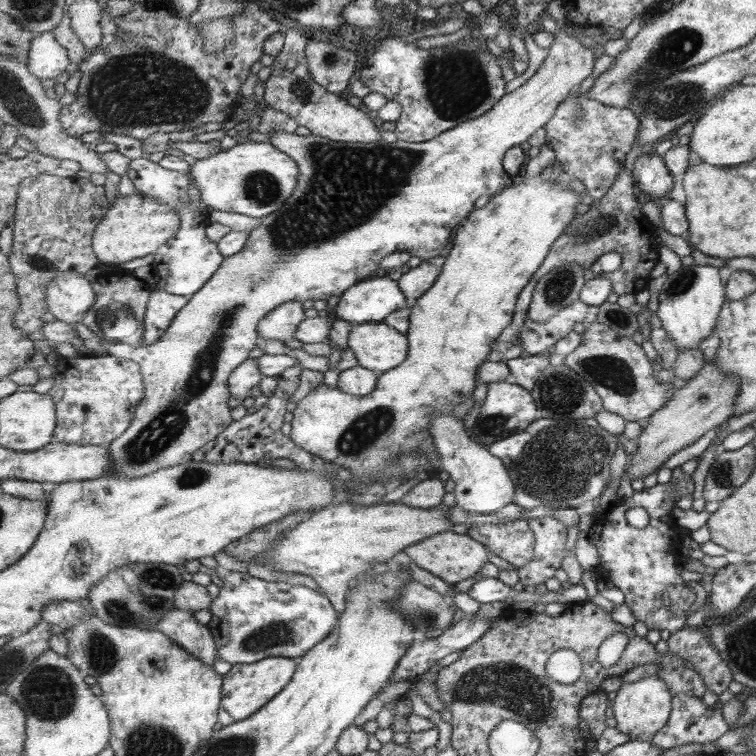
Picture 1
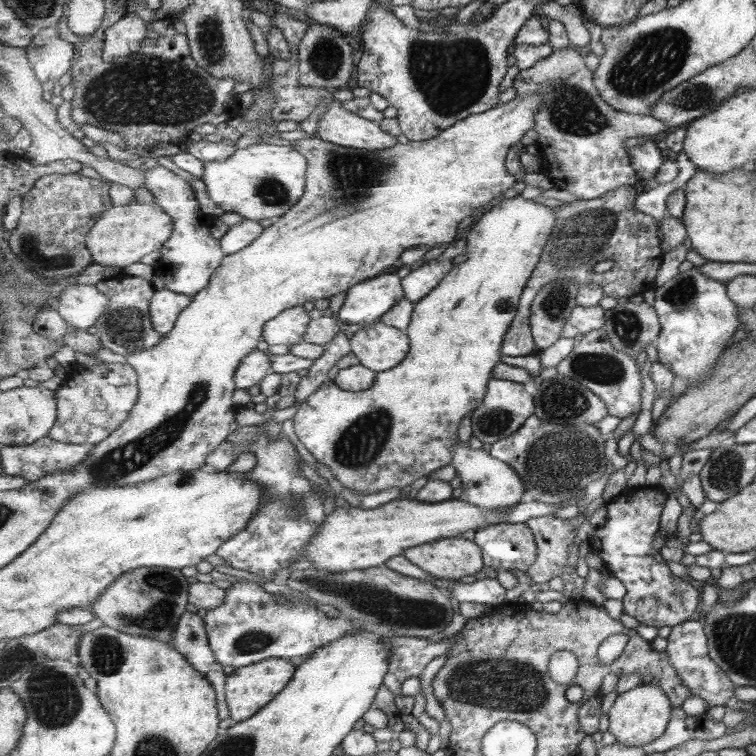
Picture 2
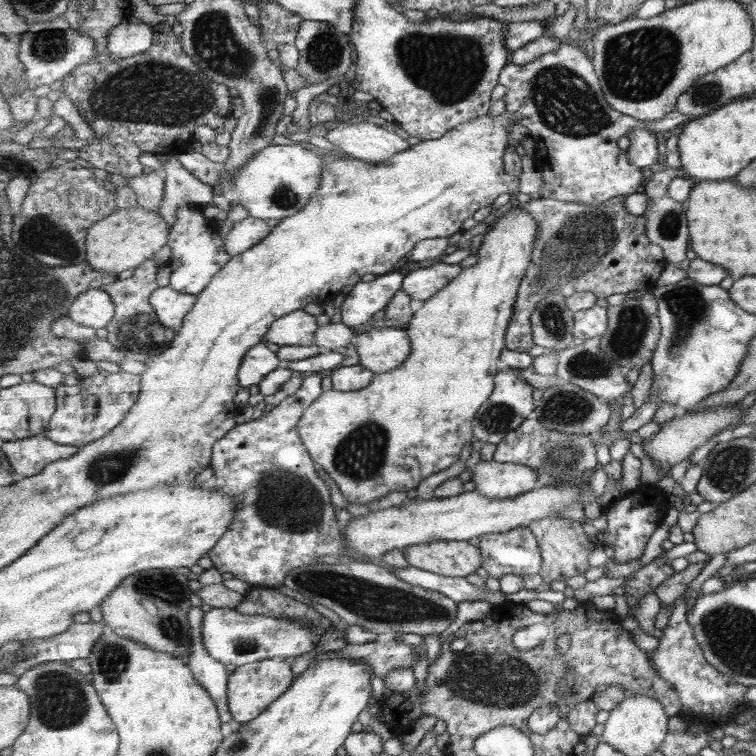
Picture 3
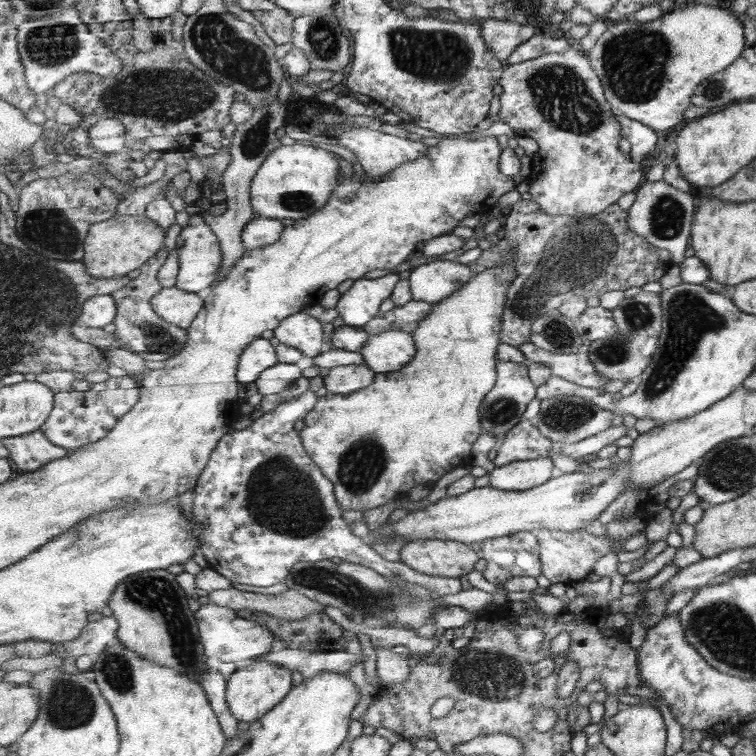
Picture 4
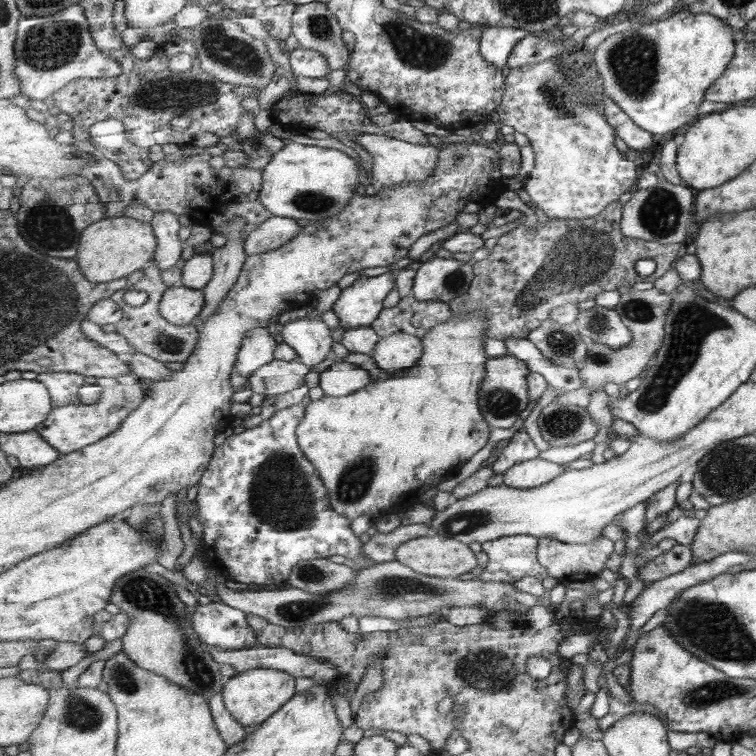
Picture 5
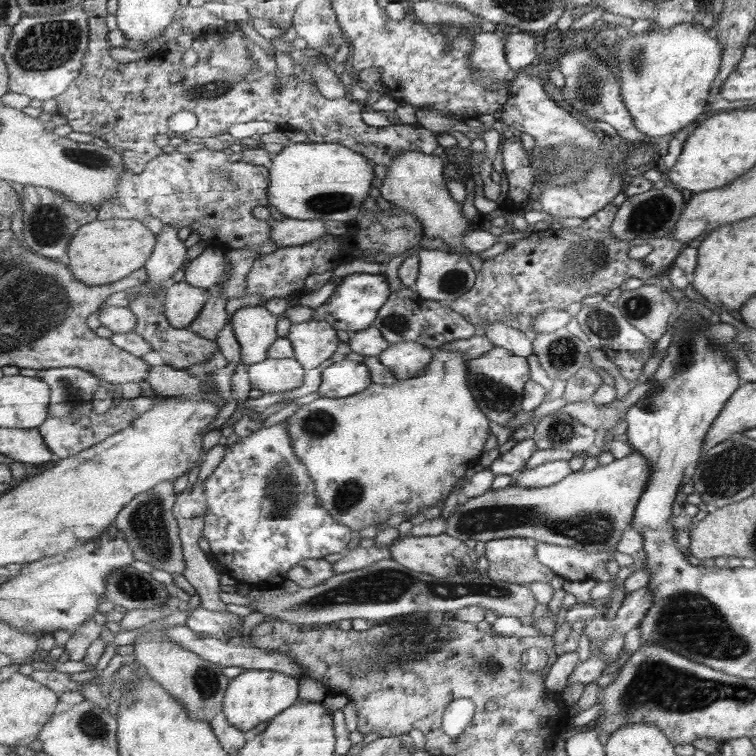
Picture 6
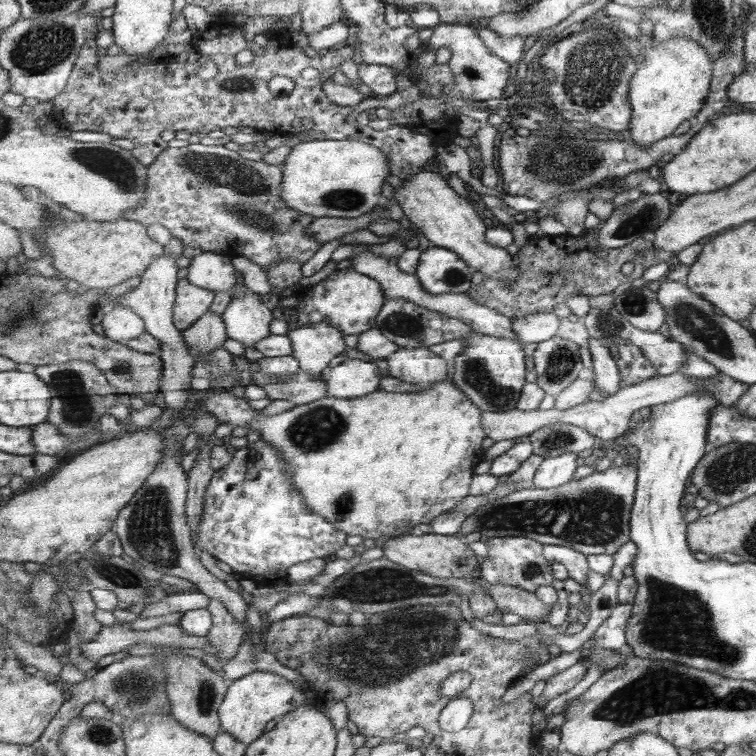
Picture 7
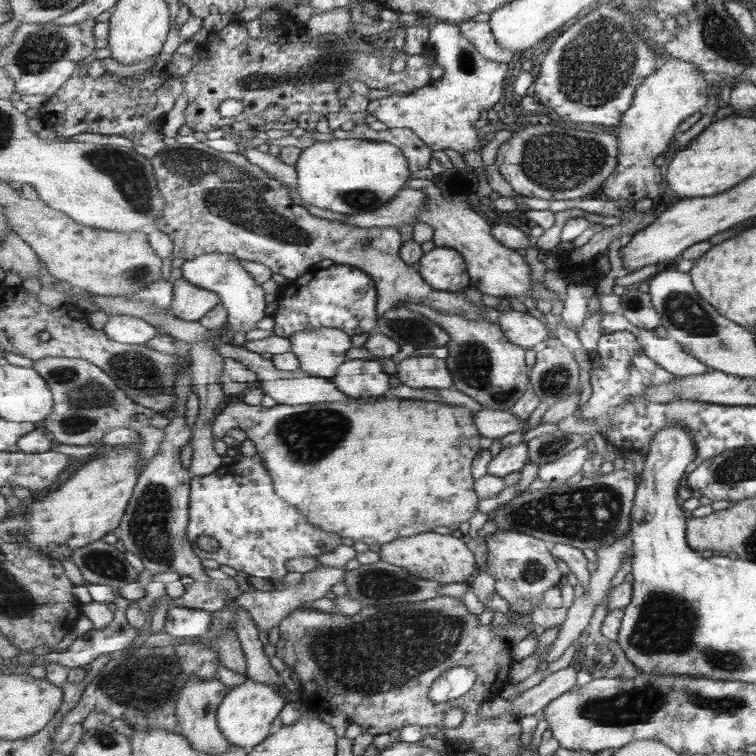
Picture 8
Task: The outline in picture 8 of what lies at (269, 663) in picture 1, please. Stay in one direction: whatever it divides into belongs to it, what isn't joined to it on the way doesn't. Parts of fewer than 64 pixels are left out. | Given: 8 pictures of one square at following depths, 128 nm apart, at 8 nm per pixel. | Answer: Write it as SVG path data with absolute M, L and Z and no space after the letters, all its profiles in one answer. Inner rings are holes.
M247 678L243 683L230 689L218 708L219 728L232 745L242 746L250 751L271 736L271 726L279 718L279 712L285 708L285 704L287 697L277 685Z

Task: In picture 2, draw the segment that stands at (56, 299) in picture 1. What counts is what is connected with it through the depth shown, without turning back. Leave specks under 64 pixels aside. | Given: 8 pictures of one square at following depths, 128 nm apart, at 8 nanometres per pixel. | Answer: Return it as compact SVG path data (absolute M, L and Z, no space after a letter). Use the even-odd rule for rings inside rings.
M68 284L68 288L57 299L55 305L58 314L73 328L87 330L95 327L101 316L109 310L110 299L99 290L98 286Z

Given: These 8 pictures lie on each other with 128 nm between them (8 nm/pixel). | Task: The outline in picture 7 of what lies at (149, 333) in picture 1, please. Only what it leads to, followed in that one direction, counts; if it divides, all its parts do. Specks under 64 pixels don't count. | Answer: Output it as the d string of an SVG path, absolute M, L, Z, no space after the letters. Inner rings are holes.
M186 277L180 280L176 292L174 324L182 331L207 315L216 298L215 292L195 286Z

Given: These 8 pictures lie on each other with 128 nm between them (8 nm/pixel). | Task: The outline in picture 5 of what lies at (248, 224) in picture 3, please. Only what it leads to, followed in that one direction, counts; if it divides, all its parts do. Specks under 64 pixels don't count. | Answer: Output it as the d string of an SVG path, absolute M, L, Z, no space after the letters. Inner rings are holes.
M273 215L262 225L259 225L259 229L255 229L251 236L247 237L245 241L247 256L279 249L287 242L293 241L301 229L303 226L299 226L294 218Z

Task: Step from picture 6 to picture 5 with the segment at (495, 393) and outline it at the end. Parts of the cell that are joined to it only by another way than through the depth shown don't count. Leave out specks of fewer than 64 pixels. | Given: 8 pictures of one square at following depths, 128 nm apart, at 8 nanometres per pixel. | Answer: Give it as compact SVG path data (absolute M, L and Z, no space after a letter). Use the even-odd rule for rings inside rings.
M515 356L491 357L487 362L487 376L481 382L479 404L491 428L510 429L517 424L523 410L527 410L530 396L530 367Z

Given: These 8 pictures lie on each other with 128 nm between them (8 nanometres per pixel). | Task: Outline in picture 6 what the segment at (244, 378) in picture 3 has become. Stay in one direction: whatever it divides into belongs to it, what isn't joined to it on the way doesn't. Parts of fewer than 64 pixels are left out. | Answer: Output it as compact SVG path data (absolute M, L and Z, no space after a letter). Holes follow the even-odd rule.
M263 306L241 308L231 317L233 333L241 348L241 360L247 368L269 359L269 350L279 339L279 334L277 334L277 319L278 316L273 316Z

